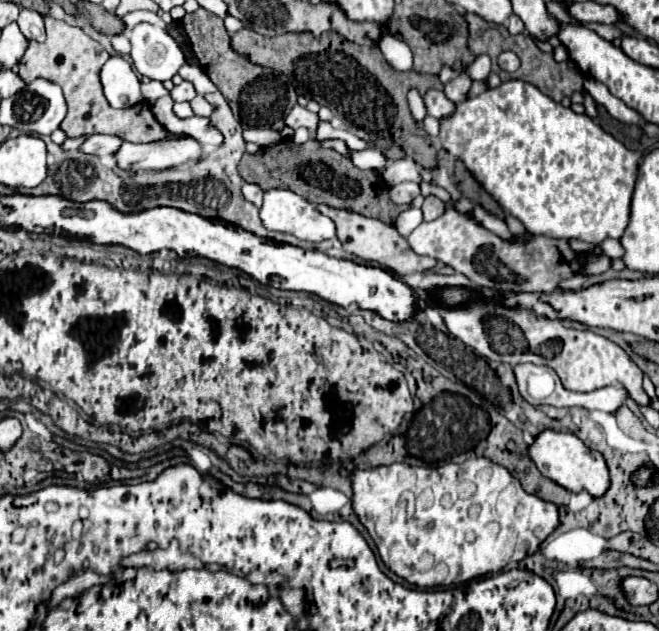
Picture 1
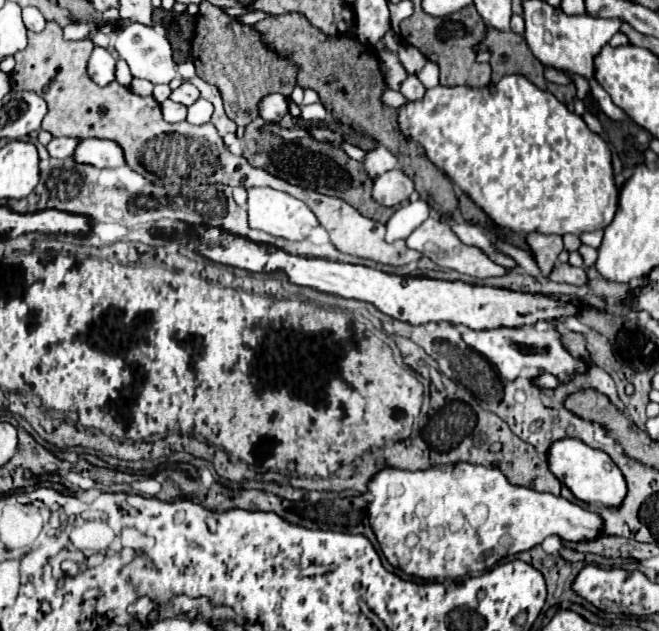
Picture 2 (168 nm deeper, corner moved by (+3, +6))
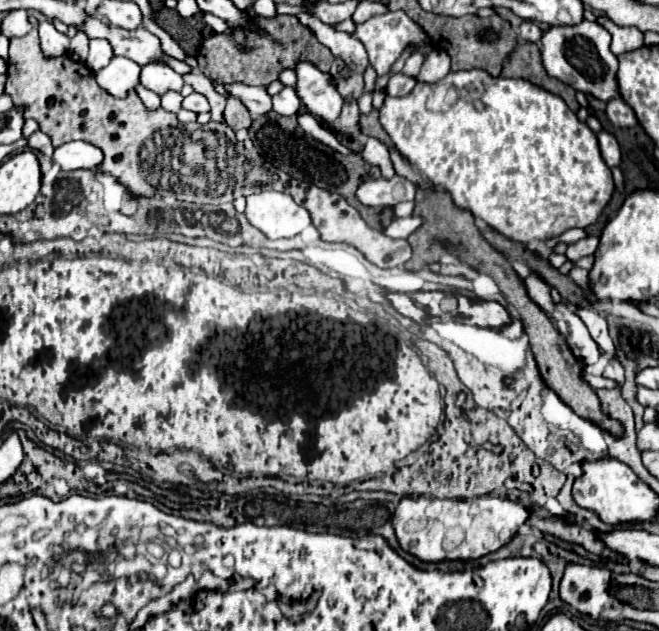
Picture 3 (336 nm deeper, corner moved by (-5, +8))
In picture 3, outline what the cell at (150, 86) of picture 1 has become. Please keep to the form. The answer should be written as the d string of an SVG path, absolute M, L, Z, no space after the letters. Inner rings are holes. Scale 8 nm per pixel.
M138 86L138 96L140 96L140 100L144 102L144 106L146 106L148 110L160 108L160 96L154 94L152 90L146 90L144 86Z

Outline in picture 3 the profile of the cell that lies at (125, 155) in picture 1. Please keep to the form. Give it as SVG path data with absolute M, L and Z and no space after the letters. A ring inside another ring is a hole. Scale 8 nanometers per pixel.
M82 140L66 142L54 148L52 162L58 164L62 170L94 170L102 162L102 152L98 152L98 148Z

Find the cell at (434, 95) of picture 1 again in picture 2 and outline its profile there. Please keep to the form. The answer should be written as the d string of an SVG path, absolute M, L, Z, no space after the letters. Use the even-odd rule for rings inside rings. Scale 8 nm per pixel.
M408 76L408 80L402 84L402 90L400 90L410 102L416 102L416 100L422 100L424 94L426 94L426 88L422 86L422 82L416 78L416 76Z

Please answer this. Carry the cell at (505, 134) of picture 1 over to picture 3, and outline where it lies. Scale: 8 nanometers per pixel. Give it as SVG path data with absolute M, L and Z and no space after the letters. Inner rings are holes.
M472 68L472 70L458 70L458 72L450 72L442 82L438 84L426 84L426 82L418 82L406 96L386 96L384 104L380 108L380 124L386 130L386 134L392 138L394 148L398 150L398 154L412 166L416 166L436 188L444 188L454 204L458 208L464 208L468 212L472 212L474 218L484 220L492 230L496 230L498 234L524 244L529 250L538 252L540 256L548 258L551 250L544 246L546 238L550 236L560 236L562 232L570 230L570 228L586 228L590 224L594 224L598 220L598 216L602 214L604 206L608 204L612 192L614 192L614 180L610 174L610 168L606 166L606 162L602 160L600 148L598 148L598 140L596 134L576 118L574 112L570 112L570 108L566 106L566 102L560 96L554 96L550 92L542 92L542 88L530 84L528 80L514 80L514 78L494 78L490 76L486 70L480 68ZM428 102L436 102L436 108L432 110L428 106ZM444 102L444 104L442 104Z

